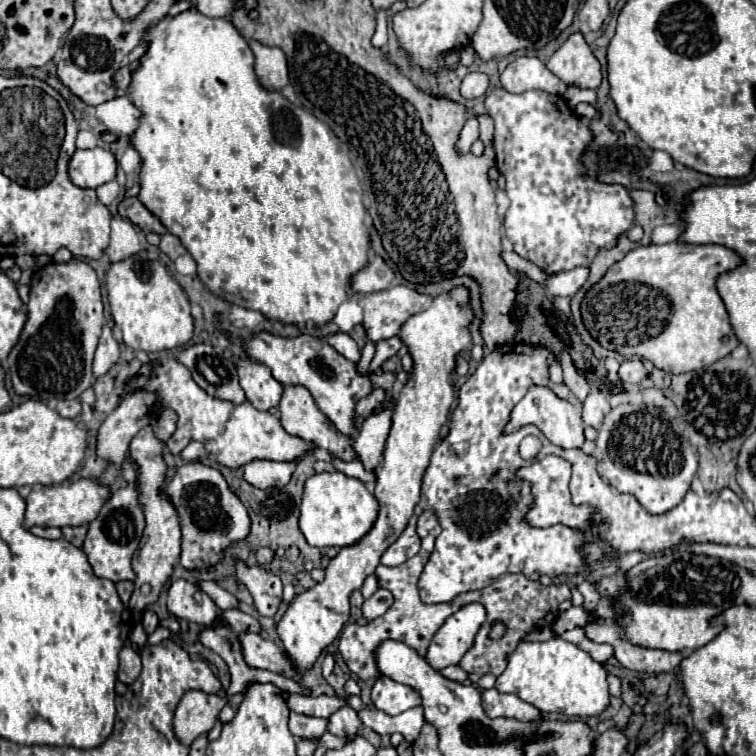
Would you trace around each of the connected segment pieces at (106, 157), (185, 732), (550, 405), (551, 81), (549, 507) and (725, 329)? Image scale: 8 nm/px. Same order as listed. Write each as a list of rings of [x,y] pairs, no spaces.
[[[77,149],[69,161],[69,177],[77,187],[97,189],[99,185],[115,179],[117,161],[109,149]]]
[[[187,691],[175,709],[173,731],[183,745],[191,745],[199,735],[209,733],[227,699],[203,691]]]
[[[531,387],[529,393],[517,403],[517,407],[513,409],[513,417],[511,417],[511,423],[507,425],[507,433],[509,431],[515,431],[519,429],[521,425],[527,425],[527,423],[533,423],[537,425],[543,435],[553,443],[553,445],[559,445],[563,449],[573,449],[573,447],[583,447],[585,443],[585,435],[583,435],[583,419],[581,419],[581,411],[571,405],[569,401],[565,399],[559,399],[553,391],[549,391],[547,387]]]
[[[517,57],[501,73],[501,85],[509,93],[541,89],[553,95],[563,95],[567,85],[555,77],[539,57]]]
[[[547,455],[543,461],[535,461],[533,465],[521,469],[517,475],[531,483],[533,505],[531,505],[531,511],[527,513],[527,521],[533,527],[551,527],[555,523],[563,523],[563,525],[569,525],[569,527],[585,529],[589,525],[591,507],[587,507],[587,505],[581,507],[581,505],[571,503],[571,493],[569,493],[571,463],[569,461],[565,461],[557,455]]]
[[[645,245],[629,251],[619,263],[613,263],[603,279],[595,283],[581,301],[581,317],[589,335],[605,349],[623,357],[641,357],[657,369],[669,373],[687,373],[715,363],[737,347],[737,337],[729,325],[723,299],[717,293],[715,281],[721,273],[735,269],[741,263],[735,251],[721,245]]]

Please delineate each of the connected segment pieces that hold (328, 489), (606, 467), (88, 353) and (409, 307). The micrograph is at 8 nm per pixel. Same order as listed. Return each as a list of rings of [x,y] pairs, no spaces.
[[[341,471],[317,473],[303,485],[303,499],[299,507],[299,527],[313,547],[347,547],[359,541],[375,523],[379,503],[373,493],[353,477]]]
[[[615,407],[605,417],[595,445],[599,475],[619,493],[635,495],[641,507],[653,515],[667,513],[671,507],[683,501],[683,495],[691,489],[691,481],[699,467],[691,443],[687,443],[671,421],[651,415],[647,407]]]
[[[85,261],[47,263],[33,273],[27,303],[27,323],[7,357],[11,383],[17,395],[43,403],[49,399],[77,399],[91,387],[93,353],[105,323],[99,279]]]
[[[405,285],[389,287],[385,291],[369,293],[359,299],[363,307],[363,327],[367,337],[377,343],[391,339],[399,333],[399,327],[429,303],[429,297],[409,289]]]

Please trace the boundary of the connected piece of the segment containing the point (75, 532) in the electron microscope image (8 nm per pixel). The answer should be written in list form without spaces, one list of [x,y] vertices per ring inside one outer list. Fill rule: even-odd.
[[[81,525],[81,527],[63,527],[63,535],[69,543],[73,543],[75,547],[81,547],[83,541],[85,541],[85,535],[87,535],[87,527]]]

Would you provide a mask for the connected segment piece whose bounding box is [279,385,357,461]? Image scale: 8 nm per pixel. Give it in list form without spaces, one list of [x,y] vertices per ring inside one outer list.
[[[295,385],[295,387],[285,387],[283,391],[283,397],[281,397],[281,403],[279,403],[279,411],[281,411],[281,425],[283,429],[289,433],[289,435],[295,435],[295,437],[301,437],[303,441],[307,443],[313,443],[325,451],[329,451],[333,457],[337,459],[343,459],[343,461],[351,461],[357,457],[355,453],[355,441],[347,435],[343,435],[341,431],[337,431],[337,427],[317,409],[311,393],[301,387],[301,385]]]

